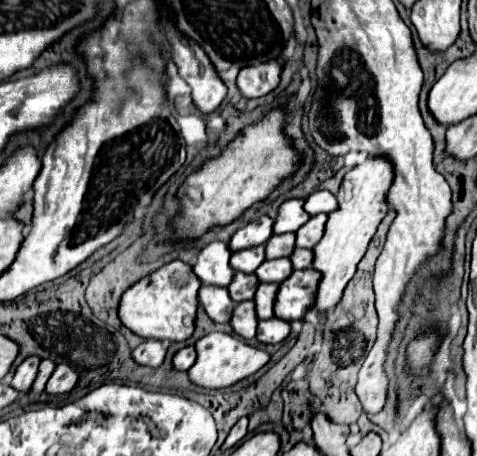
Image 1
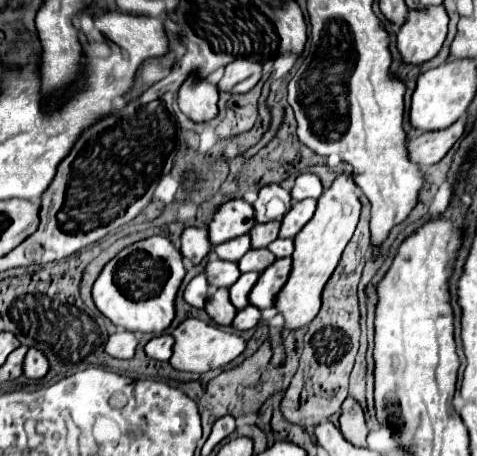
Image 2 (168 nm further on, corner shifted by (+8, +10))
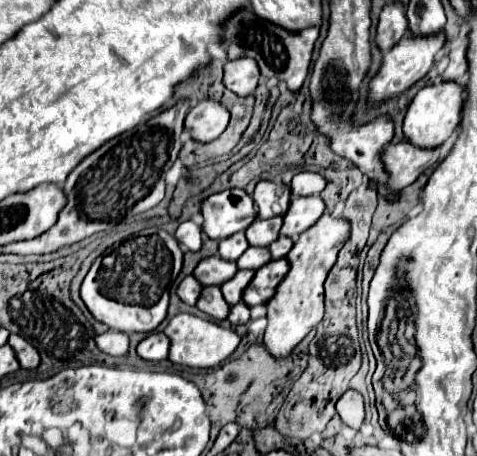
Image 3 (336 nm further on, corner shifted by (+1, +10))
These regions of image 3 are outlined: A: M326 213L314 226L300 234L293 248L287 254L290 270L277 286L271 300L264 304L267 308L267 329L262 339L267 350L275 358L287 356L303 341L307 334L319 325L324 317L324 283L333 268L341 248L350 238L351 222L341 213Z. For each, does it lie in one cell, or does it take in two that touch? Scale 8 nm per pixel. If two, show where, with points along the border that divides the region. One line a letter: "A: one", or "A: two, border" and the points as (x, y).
A: one

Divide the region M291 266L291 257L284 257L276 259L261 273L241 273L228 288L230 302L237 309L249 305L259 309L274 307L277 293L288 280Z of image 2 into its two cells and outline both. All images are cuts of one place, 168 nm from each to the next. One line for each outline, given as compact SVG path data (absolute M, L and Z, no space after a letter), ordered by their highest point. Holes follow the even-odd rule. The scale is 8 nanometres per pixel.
M284 257L276 259L270 267L265 268L248 294L249 305L259 309L274 307L277 293L288 280L291 266L291 257Z
M256 272L241 273L240 278L230 285L228 288L229 299L235 308L242 309L249 306L248 294L252 291L259 277L260 273Z

